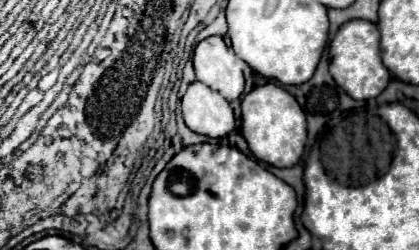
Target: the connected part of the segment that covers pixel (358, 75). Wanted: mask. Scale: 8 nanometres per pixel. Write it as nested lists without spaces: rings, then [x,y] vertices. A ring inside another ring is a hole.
[[[345,22],[329,44],[329,72],[333,80],[355,100],[369,100],[379,96],[391,80],[389,70],[381,62],[379,30],[373,22]]]

